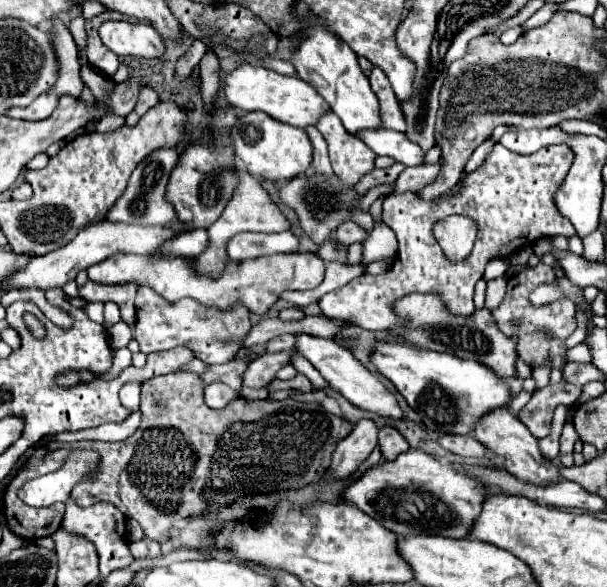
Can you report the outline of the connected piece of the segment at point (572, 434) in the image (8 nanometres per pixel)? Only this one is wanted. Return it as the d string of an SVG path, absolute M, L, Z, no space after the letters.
M566 422L560 437L560 454L573 454L575 440L580 440L573 424L571 422Z

